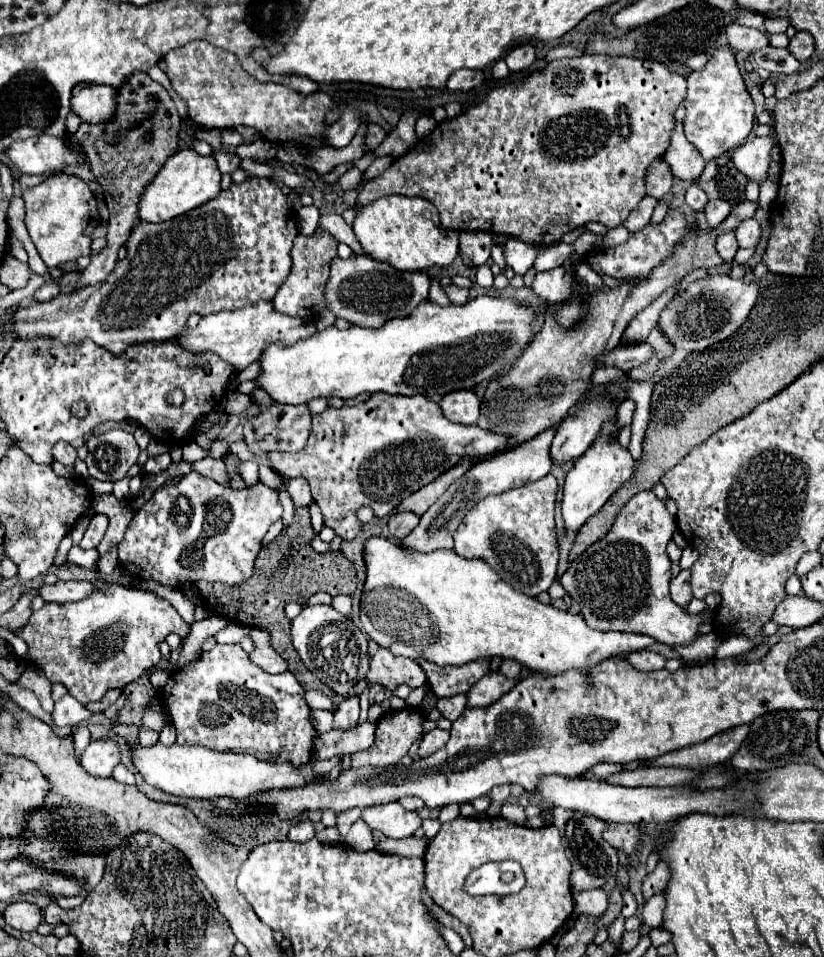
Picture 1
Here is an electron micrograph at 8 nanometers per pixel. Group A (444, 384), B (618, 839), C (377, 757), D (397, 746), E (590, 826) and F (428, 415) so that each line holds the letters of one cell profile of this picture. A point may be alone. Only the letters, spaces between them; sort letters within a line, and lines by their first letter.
A
B
C D
E
F

